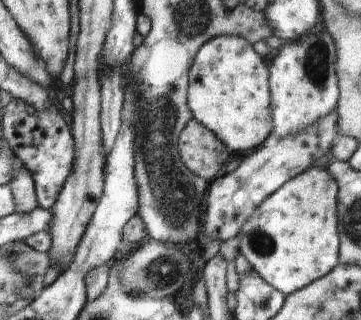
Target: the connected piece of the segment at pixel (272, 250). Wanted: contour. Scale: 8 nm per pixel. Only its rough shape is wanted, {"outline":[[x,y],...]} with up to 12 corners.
{"outline":[[288,181],[239,236],[285,297],[340,262],[338,182]]}

